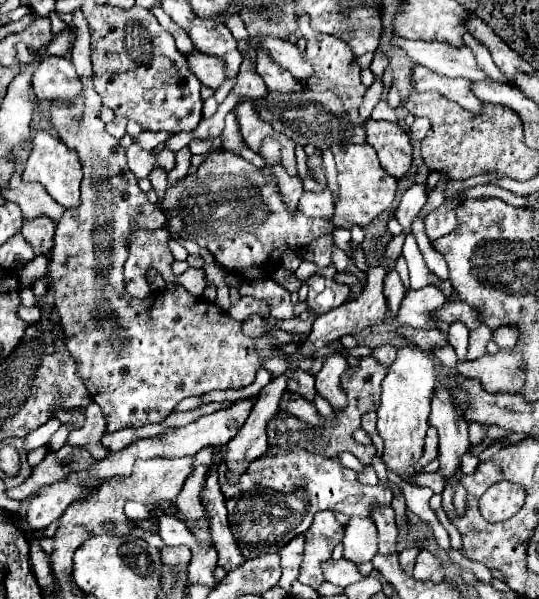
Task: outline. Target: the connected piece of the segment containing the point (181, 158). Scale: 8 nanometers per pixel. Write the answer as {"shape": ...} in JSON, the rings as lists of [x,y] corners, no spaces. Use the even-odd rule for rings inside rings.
{"shape":[[[183,147],[181,151],[177,151],[175,167],[169,171],[169,185],[175,183],[181,175],[187,175],[189,167],[191,167],[191,151],[189,151],[189,147]]]}

